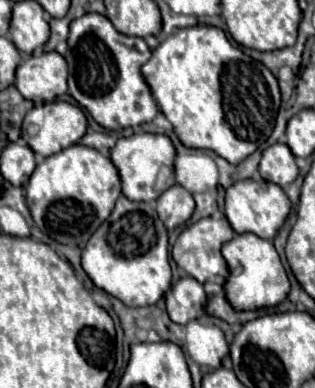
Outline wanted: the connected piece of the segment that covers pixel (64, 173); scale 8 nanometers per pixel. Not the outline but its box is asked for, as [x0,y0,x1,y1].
[26,144,120,246]

